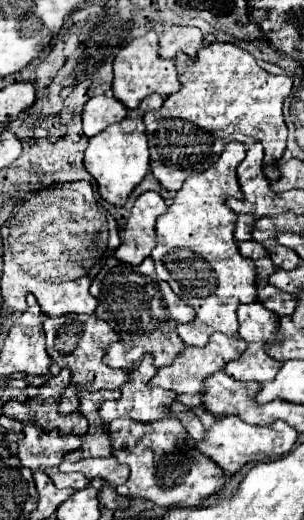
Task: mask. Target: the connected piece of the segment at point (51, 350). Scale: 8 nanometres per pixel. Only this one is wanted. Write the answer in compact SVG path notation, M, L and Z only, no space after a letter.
M66 314L52 318L48 316L44 320L44 332L46 332L46 348L50 358L60 368L68 368L72 372L72 384L66 388L58 406L62 414L78 410L78 392L82 388L88 388L88 392L120 390L122 384L128 382L128 374L124 370L114 370L102 362L104 354L108 352L108 346L120 340L120 336L104 320L98 320L96 316L88 316L88 314Z

